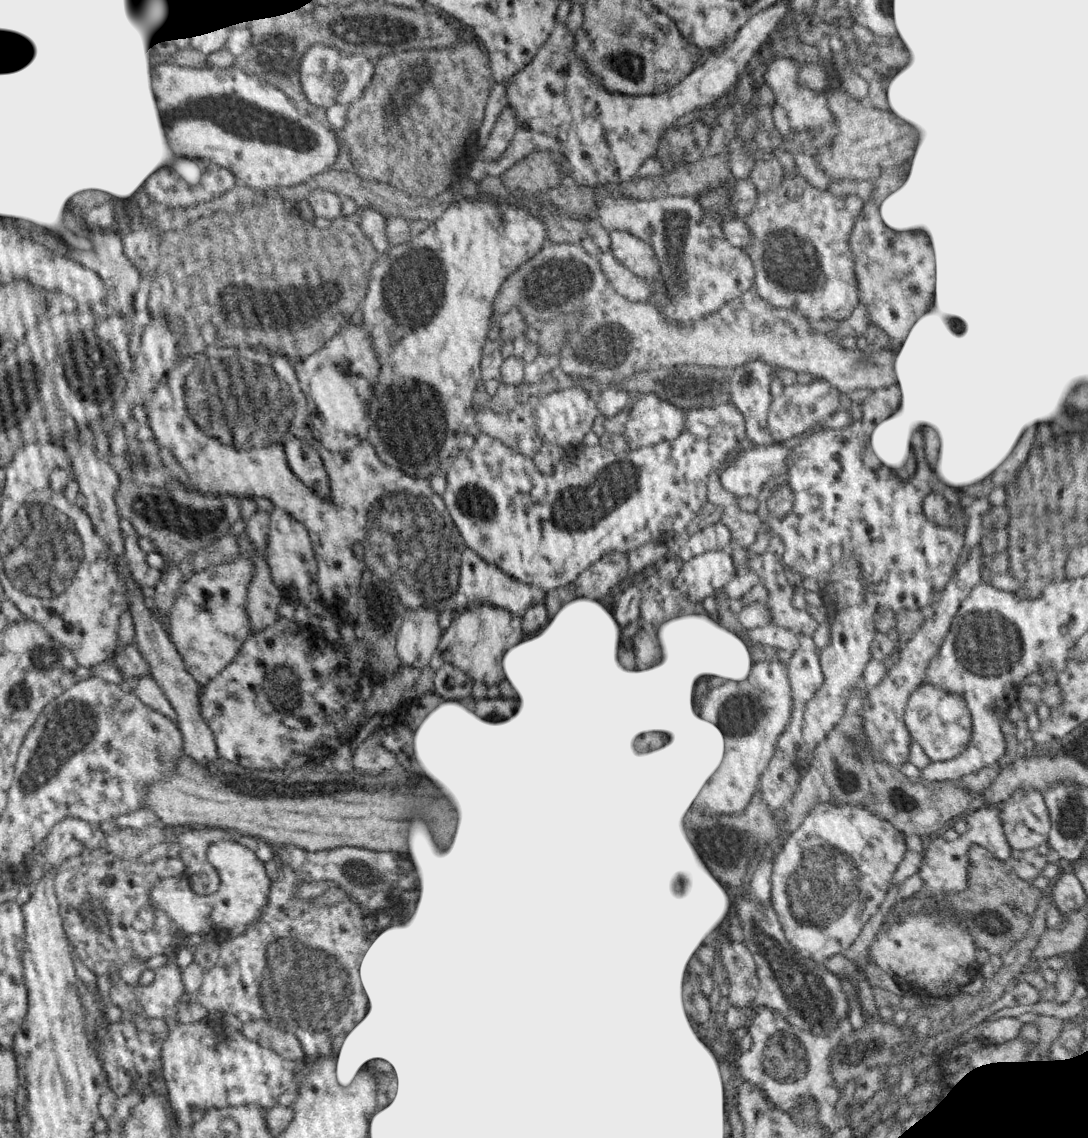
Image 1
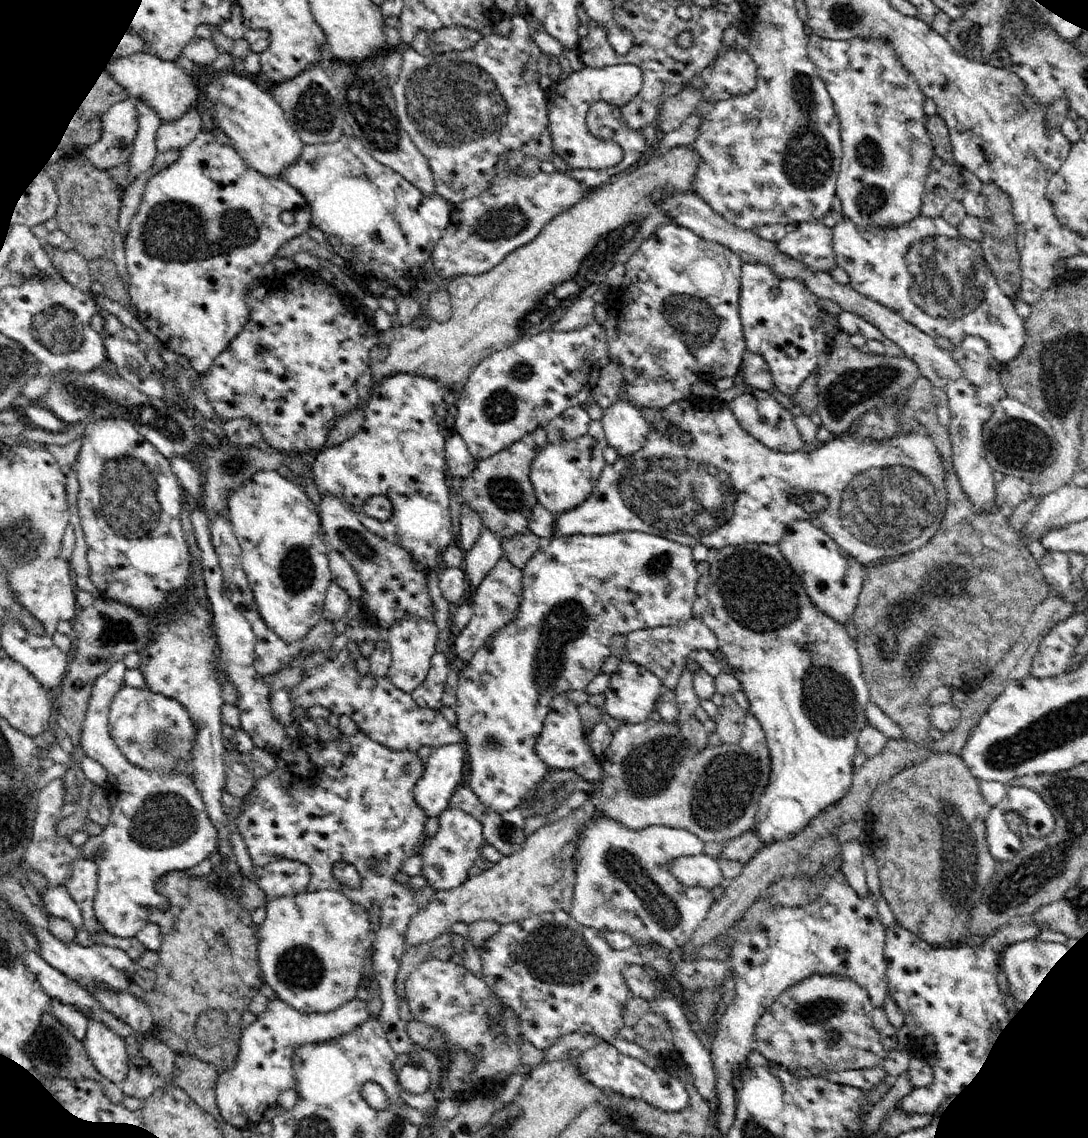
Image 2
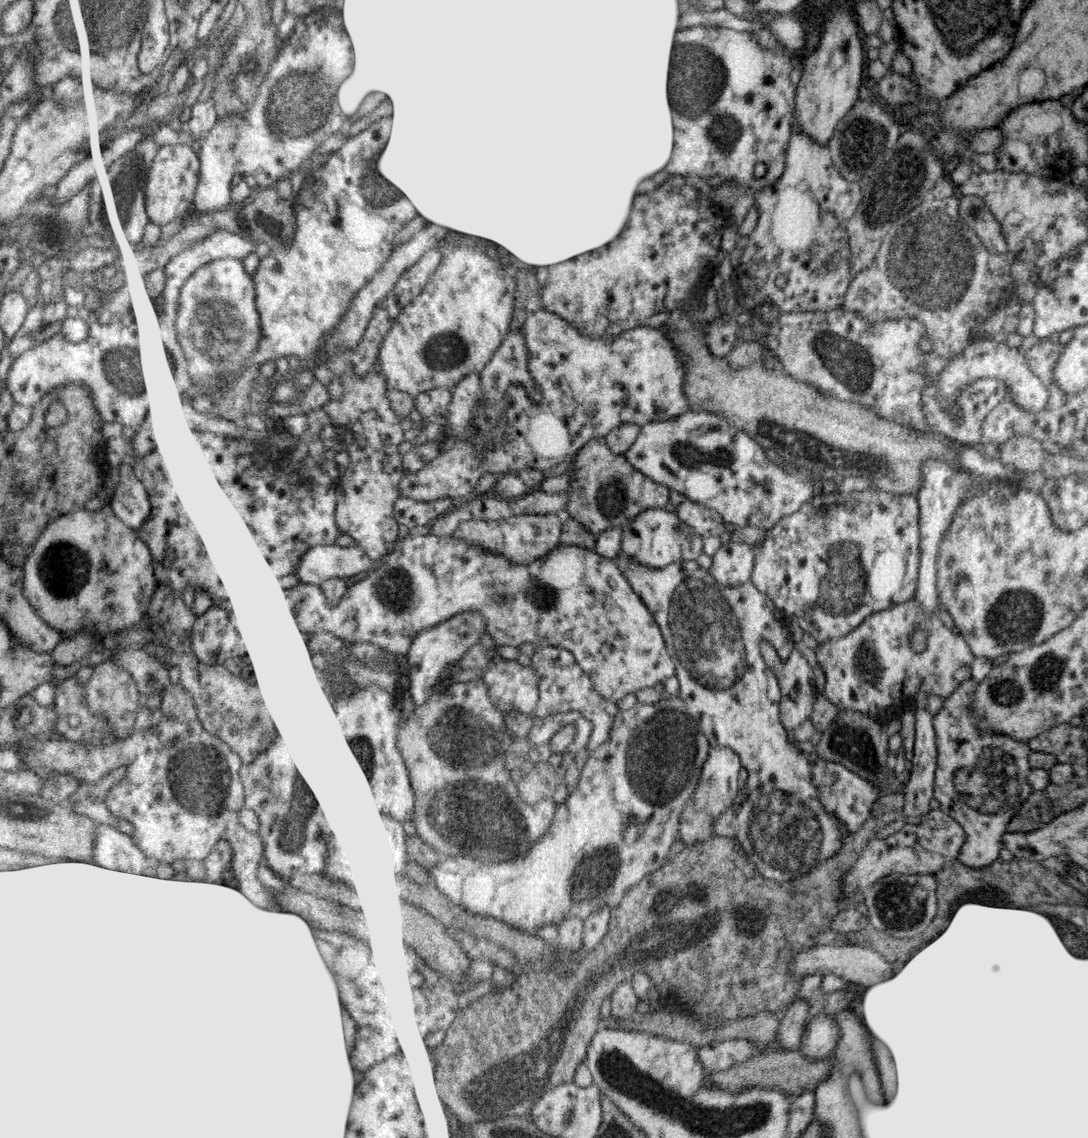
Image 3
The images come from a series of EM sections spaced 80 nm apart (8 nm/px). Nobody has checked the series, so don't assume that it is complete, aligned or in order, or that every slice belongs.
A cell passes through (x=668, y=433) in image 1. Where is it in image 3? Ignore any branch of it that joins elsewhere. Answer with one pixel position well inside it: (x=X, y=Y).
(x=432, y=648)

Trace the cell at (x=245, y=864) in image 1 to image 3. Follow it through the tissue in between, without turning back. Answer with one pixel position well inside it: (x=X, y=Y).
(x=982, y=357)

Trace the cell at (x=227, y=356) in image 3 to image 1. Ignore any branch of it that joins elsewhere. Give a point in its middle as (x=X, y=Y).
(x=937, y=721)

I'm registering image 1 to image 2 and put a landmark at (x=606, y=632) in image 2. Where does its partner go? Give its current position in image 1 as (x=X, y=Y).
(x=550, y=478)

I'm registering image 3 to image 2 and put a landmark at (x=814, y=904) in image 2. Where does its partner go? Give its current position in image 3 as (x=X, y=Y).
(x=416, y=962)

